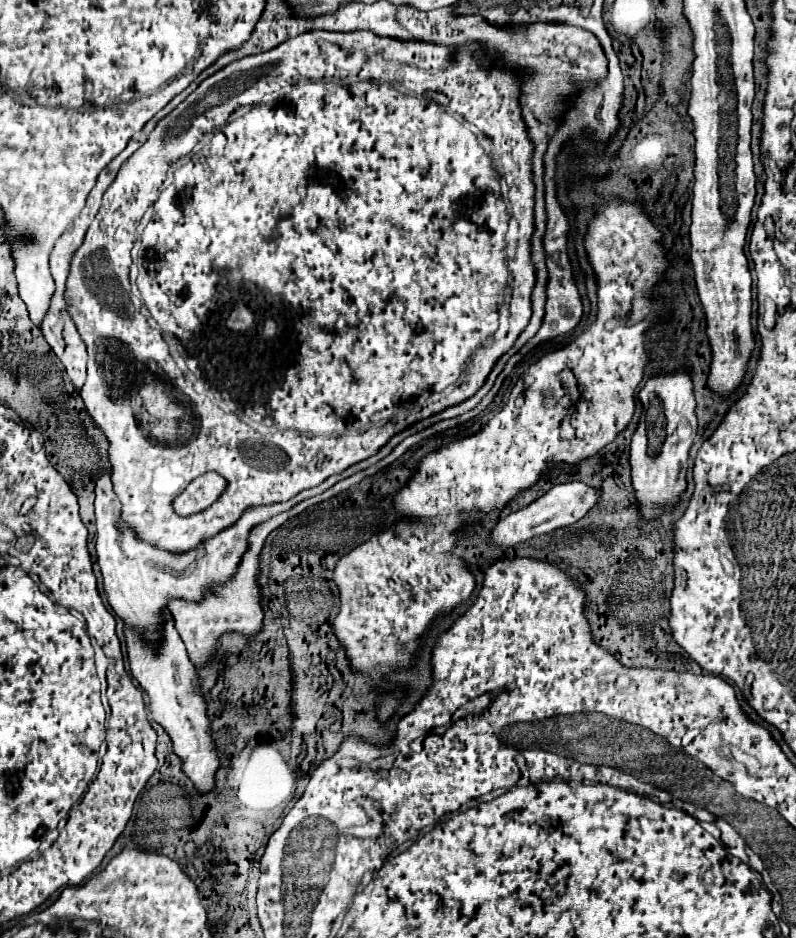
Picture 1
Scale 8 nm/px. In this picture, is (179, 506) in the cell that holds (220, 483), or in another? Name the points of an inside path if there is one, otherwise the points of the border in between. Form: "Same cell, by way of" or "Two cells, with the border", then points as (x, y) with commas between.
Same cell, by way of (193, 508)

